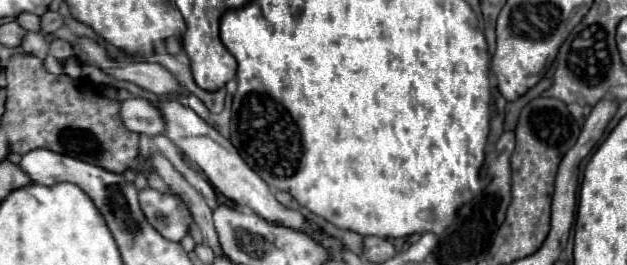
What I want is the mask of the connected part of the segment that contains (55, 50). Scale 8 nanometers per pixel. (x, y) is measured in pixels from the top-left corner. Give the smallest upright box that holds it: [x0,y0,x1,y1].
[50,38,74,62]

